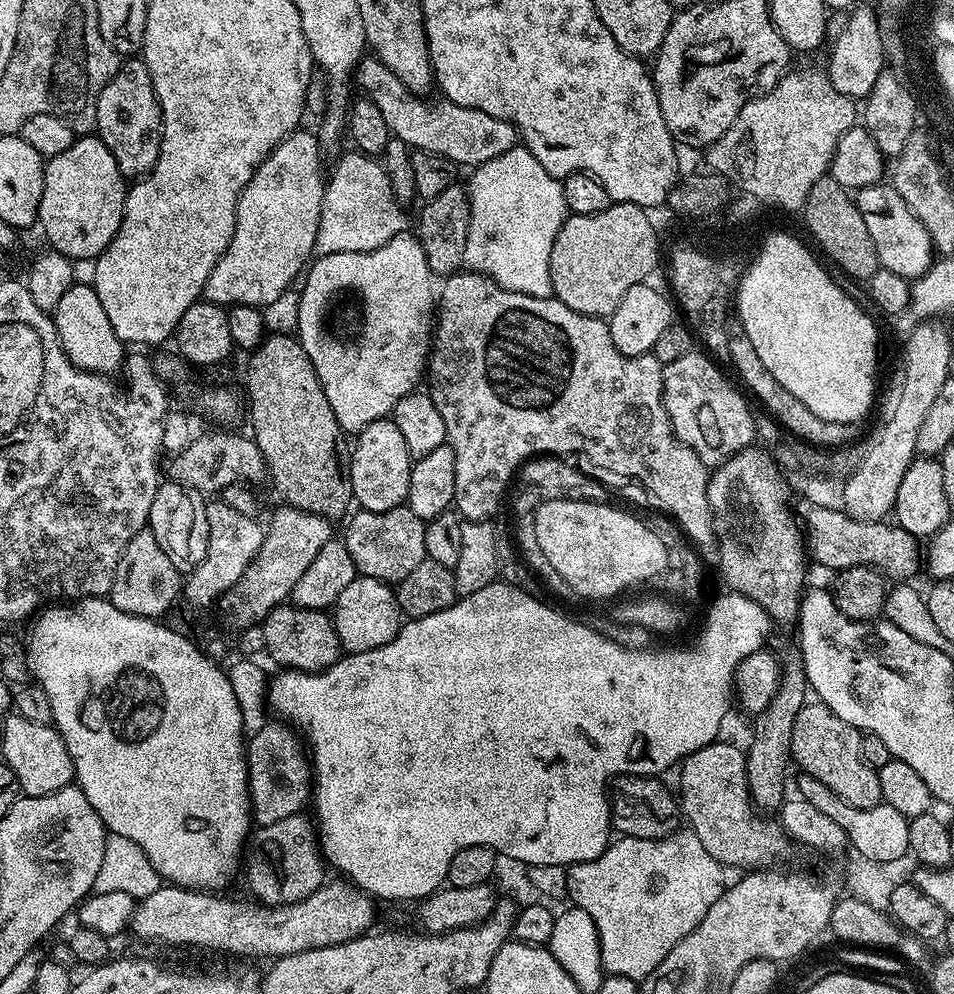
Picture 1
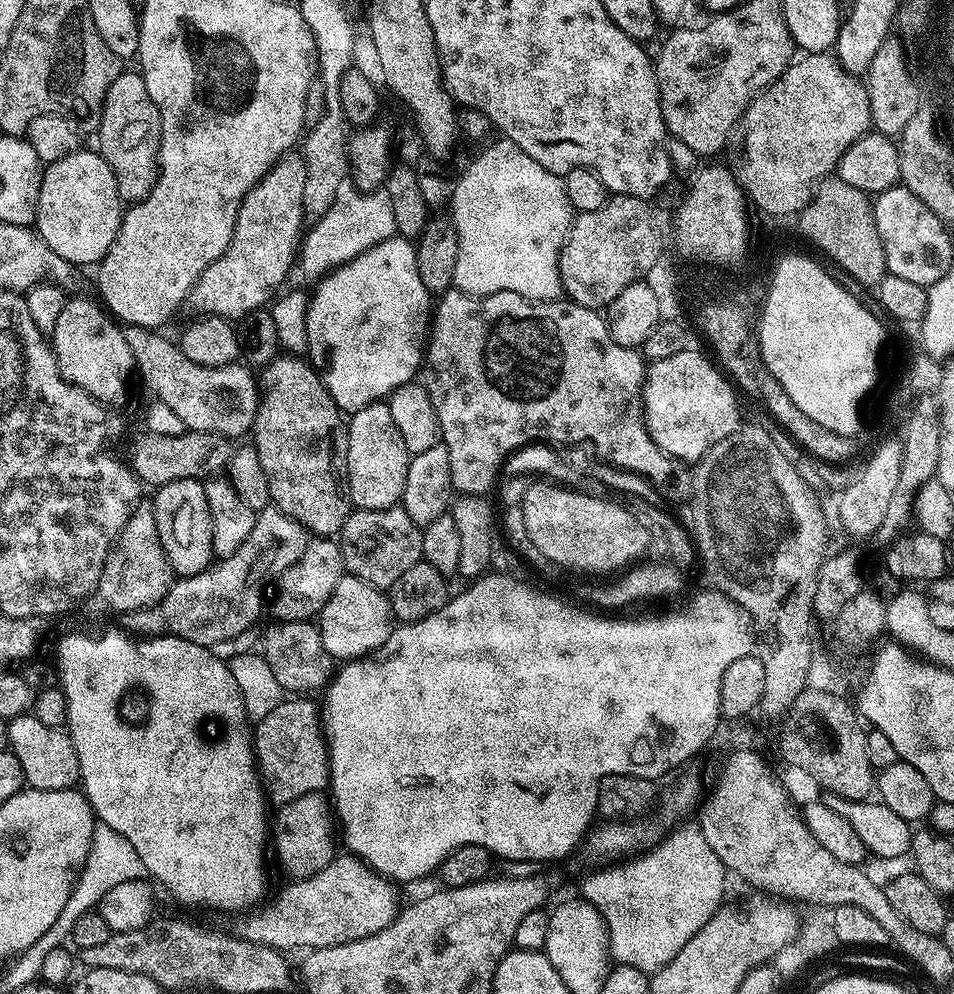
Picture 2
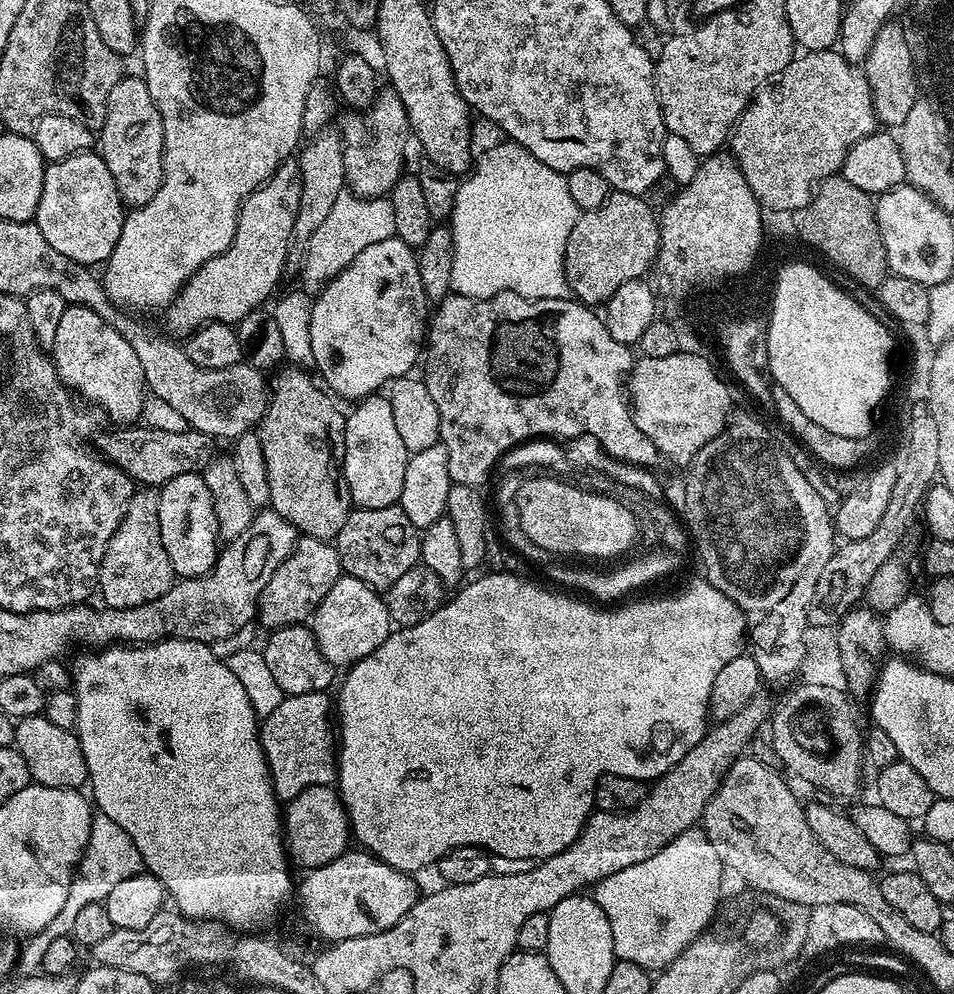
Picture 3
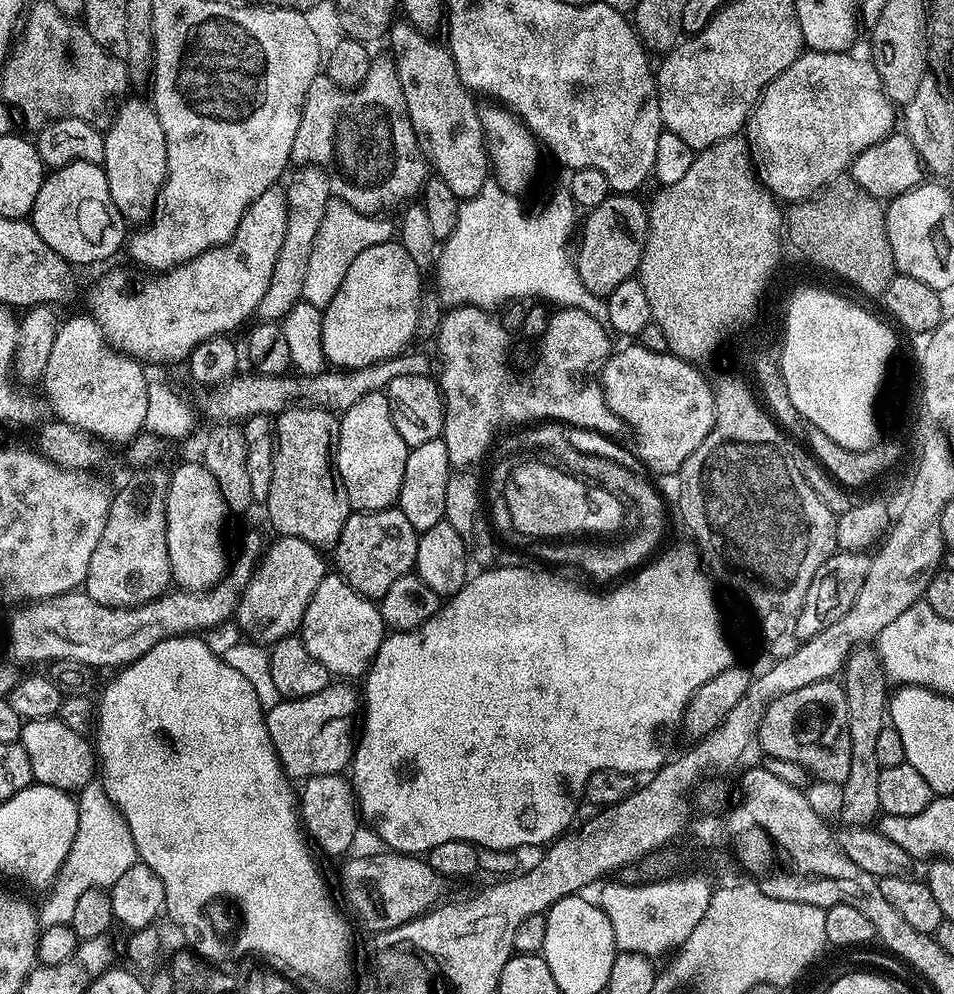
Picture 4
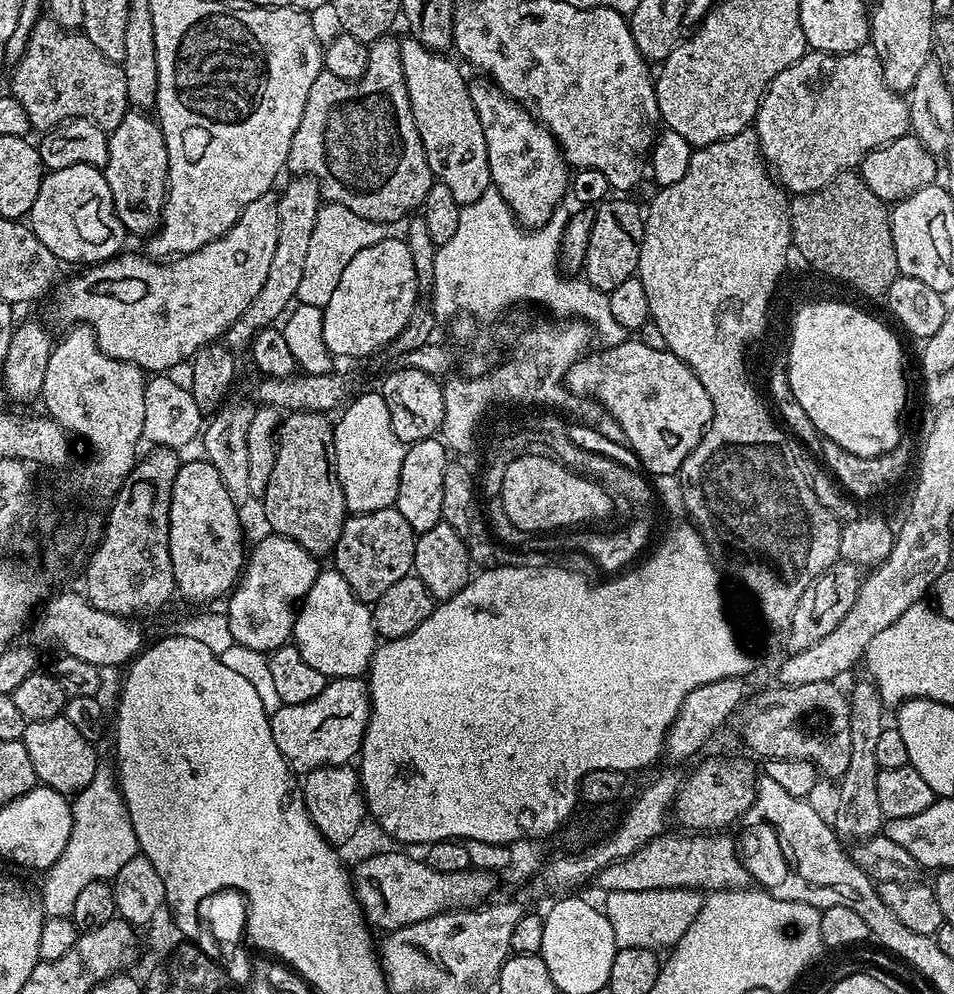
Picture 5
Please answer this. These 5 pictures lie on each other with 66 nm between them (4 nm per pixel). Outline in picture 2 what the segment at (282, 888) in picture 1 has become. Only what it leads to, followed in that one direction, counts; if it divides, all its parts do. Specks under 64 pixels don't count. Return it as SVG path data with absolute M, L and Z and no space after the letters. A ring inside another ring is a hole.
M315 792L304 794L302 798L296 798L294 802L281 804L275 809L276 821L273 819L270 824L270 848L276 851L276 860L280 868L289 877L289 881L306 880L318 874L318 870L326 870L330 862L338 855L338 836L334 831L334 809L327 795Z

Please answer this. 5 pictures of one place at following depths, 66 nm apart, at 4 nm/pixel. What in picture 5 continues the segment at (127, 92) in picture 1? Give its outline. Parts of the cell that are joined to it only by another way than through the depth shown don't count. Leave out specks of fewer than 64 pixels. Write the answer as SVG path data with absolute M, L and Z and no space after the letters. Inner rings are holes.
M129 110L122 122L118 122L118 126L108 138L108 161L102 171L110 186L110 194L114 198L114 210L122 222L125 233L132 235L133 232L141 238L151 236L160 226L160 219L164 213L164 199L168 196L168 151L166 138L159 123L147 111Z

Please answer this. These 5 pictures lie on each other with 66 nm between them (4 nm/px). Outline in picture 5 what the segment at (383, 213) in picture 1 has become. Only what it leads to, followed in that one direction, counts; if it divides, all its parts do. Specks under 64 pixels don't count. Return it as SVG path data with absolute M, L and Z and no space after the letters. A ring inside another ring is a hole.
M321 203L318 210L318 222L314 222L314 235L310 237L310 247L306 253L306 267L302 273L302 283L298 286L296 300L306 306L323 308L334 294L346 265L353 260L366 246L374 246L374 242L389 239L388 224L379 224L373 220L362 218L362 214L354 214L341 204Z

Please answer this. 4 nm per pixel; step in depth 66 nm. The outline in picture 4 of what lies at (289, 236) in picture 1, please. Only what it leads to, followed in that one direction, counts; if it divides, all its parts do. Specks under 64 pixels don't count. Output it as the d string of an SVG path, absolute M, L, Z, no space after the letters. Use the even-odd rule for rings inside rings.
M277 186L266 190L266 194L258 194L258 198L254 198L246 214L242 214L238 230L234 230L230 242L198 254L198 258L179 264L171 272L151 275L148 278L150 280L140 280L137 284L127 280L119 270L101 275L100 285L92 296L90 312L109 344L141 362L149 362L148 360L184 362L194 350L194 346L206 342L206 338L232 334L239 324L247 325L256 316L258 302L262 302L262 294L266 294L270 286L270 274L274 274L274 262L278 258L278 250L282 250L282 238L286 238L287 213L287 191Z

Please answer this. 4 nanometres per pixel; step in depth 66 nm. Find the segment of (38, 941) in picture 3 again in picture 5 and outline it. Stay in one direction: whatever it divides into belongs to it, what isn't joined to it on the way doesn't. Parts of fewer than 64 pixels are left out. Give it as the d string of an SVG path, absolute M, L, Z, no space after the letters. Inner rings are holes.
M93 786L84 788L81 792L75 793L71 806L72 829L70 830L70 842L66 842L66 850L62 850L58 862L54 862L54 866L47 869L45 876L48 877L44 880L44 889L39 889L38 892L40 903L44 905L45 917L71 917L74 902L85 886L90 886L90 882L98 882L99 880L109 882L115 880L118 870L122 870L122 866L126 866L126 862L130 862L130 858L134 858L140 852L140 844L136 840L134 826L130 822L130 814L126 810L123 798L120 797L120 793L115 787L99 788L99 786Z

